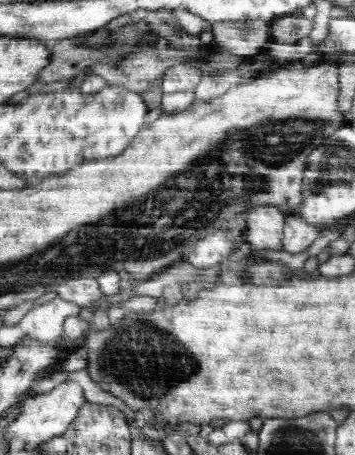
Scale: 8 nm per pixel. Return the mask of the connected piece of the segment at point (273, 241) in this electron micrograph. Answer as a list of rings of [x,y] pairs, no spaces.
[[[261,205],[247,211],[247,242],[249,247],[281,250],[286,215],[277,206]]]

